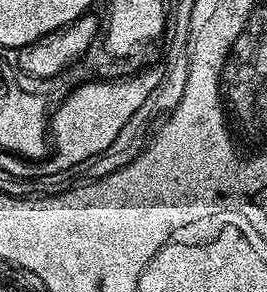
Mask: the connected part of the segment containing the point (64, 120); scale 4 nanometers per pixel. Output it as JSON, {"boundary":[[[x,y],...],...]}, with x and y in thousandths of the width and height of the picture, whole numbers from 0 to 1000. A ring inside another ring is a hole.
{"boundary":[[[554,229],[457,267],[382,267],[345,288],[270,298],[251,332],[217,356],[187,401],[184,425],[221,425],[221,507],[184,541],[124,555],[124,589],[146,589],[146,637],[199,610],[247,606],[247,589],[281,582],[296,558],[318,558],[412,510],[431,476],[464,462],[461,435],[513,377],[536,370],[573,308],[610,274],[592,229]]]}

